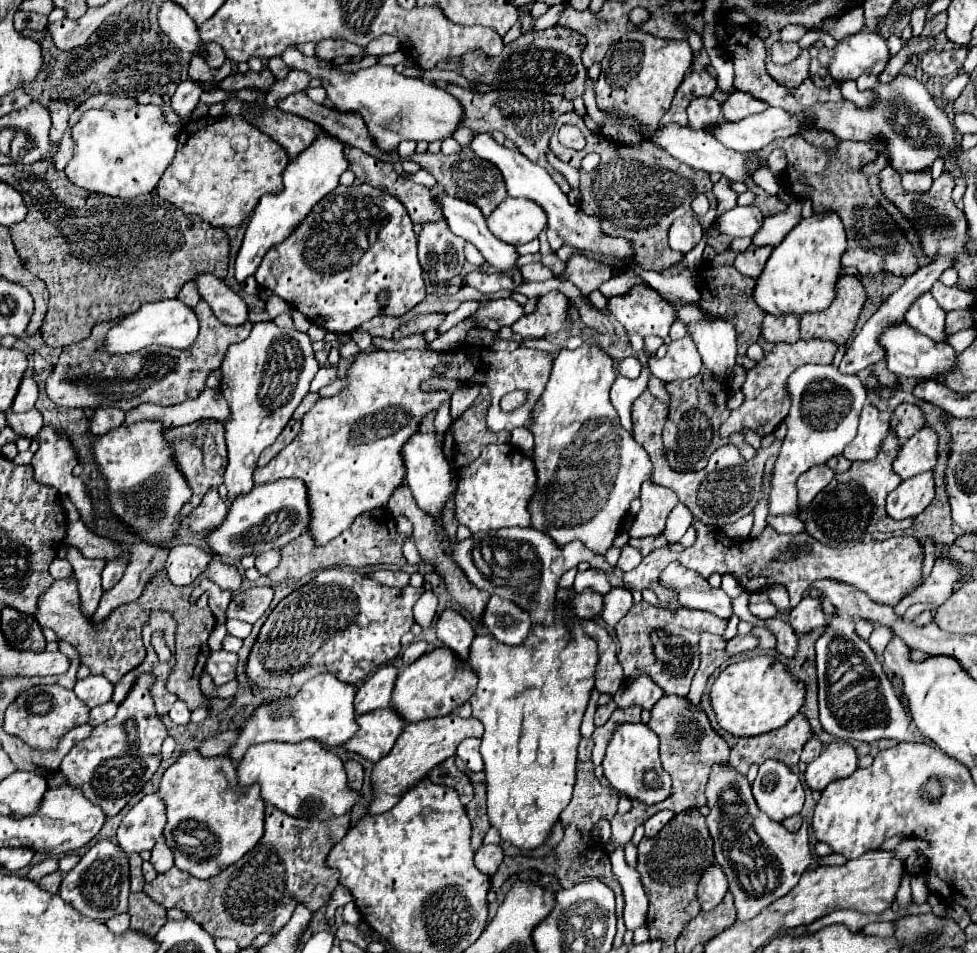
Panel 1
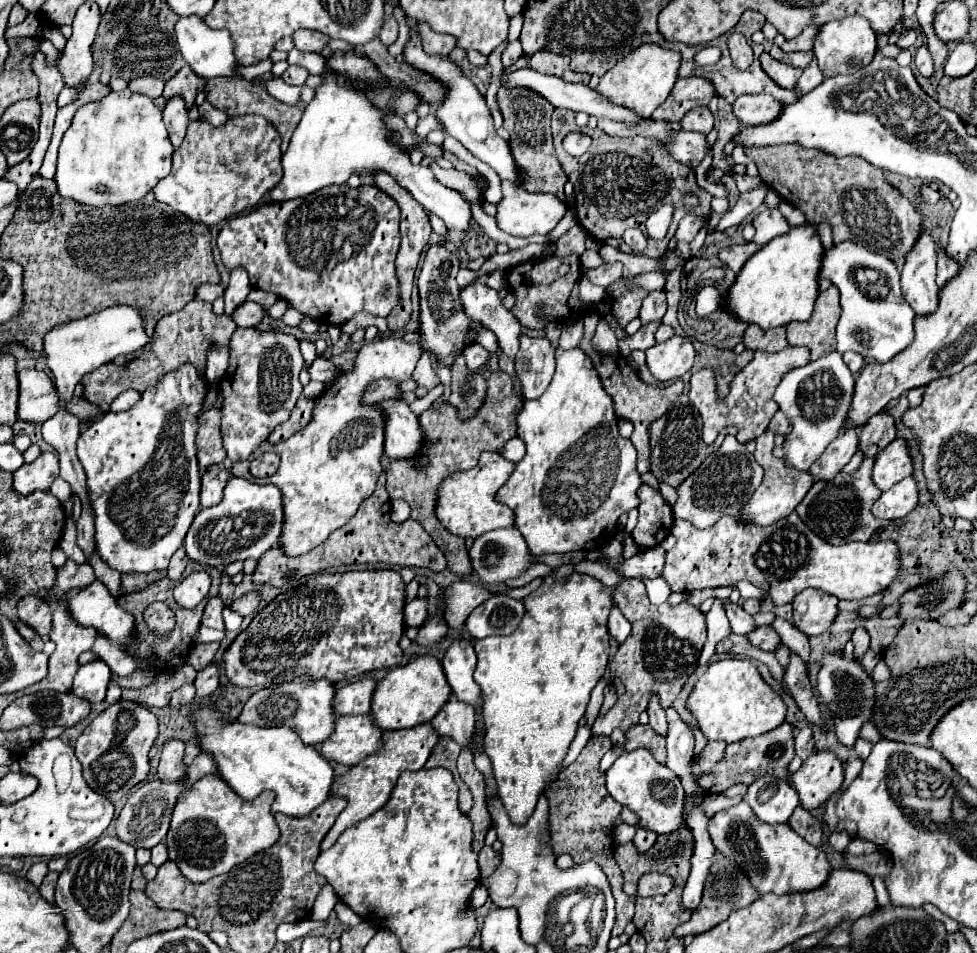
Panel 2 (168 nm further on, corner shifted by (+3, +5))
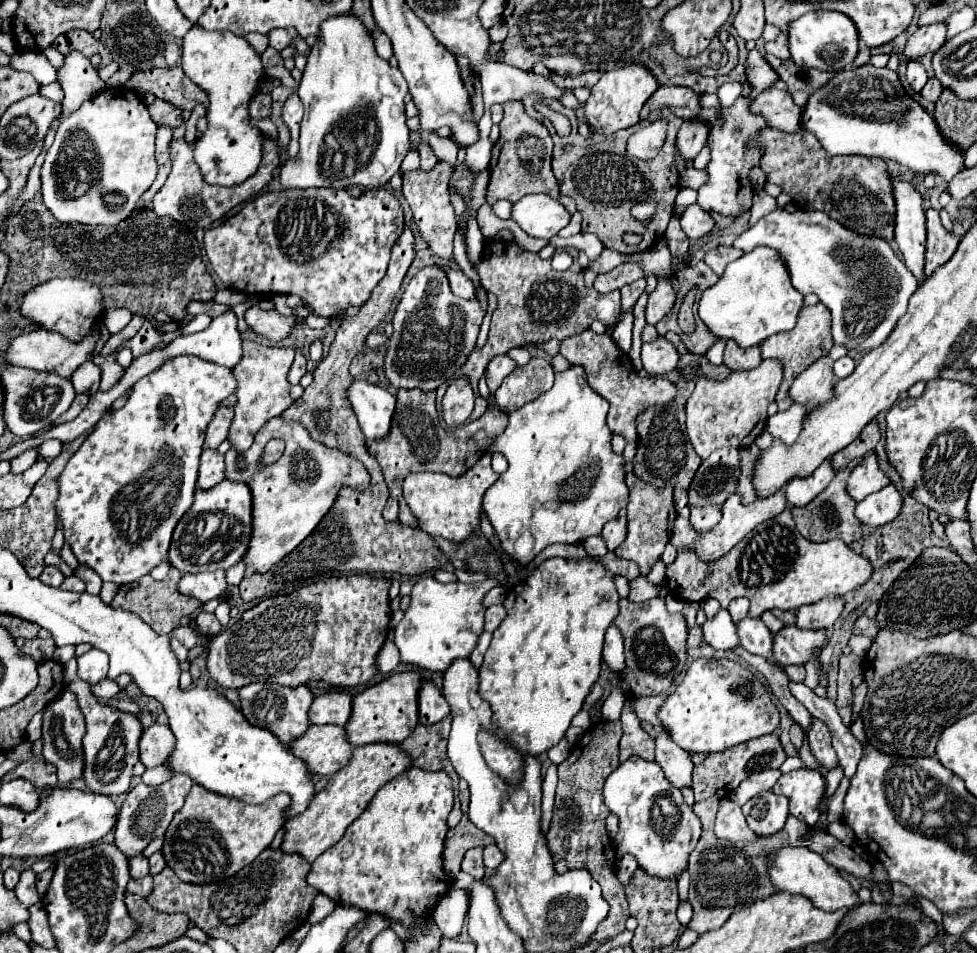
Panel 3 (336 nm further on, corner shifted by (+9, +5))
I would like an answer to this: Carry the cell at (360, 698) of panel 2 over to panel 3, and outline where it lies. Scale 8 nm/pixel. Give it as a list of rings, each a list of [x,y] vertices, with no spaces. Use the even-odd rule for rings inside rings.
[[[328,691],[318,695],[310,707],[310,723],[314,725],[346,725],[352,713],[352,693]]]

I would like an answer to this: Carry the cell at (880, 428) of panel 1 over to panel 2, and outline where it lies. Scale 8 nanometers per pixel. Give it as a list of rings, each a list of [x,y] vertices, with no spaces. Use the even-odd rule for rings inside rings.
[[[848,427],[840,433],[840,437],[836,437],[836,441],[828,445],[828,449],[812,463],[808,471],[814,477],[814,481],[832,479],[842,471],[842,467],[852,459],[856,451],[858,451],[856,429]]]

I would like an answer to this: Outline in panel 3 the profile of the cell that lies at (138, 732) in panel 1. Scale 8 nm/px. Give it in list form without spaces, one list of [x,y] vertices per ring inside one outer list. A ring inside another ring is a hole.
[[[70,659],[64,665],[64,683],[66,689],[76,693],[80,701],[80,709],[86,717],[86,735],[82,739],[82,749],[84,749],[84,773],[82,779],[86,787],[92,793],[100,795],[122,795],[128,791],[130,781],[132,781],[132,767],[138,761],[138,741],[142,737],[142,723],[136,715],[124,713],[118,709],[112,709],[108,705],[102,705],[90,691],[88,685],[78,679],[76,675],[76,659]]]

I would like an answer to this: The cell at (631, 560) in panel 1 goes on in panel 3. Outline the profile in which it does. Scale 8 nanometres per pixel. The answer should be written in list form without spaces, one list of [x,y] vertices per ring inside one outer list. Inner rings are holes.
[[[590,537],[584,541],[584,549],[590,557],[604,557],[608,553],[608,547],[602,537]]]

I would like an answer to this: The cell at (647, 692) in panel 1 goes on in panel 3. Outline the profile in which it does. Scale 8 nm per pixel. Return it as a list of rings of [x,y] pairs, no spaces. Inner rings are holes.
[[[660,729],[654,741],[656,741],[656,763],[664,769],[670,783],[676,785],[678,789],[692,785],[694,763],[690,755],[670,739],[670,733],[666,729]]]

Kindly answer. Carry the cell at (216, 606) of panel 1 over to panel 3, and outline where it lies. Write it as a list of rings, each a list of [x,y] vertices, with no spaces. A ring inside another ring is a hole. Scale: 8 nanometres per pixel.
[[[198,611],[196,617],[194,617],[194,621],[196,621],[196,627],[198,627],[204,635],[210,635],[210,637],[218,635],[220,629],[222,629],[222,625],[216,621],[216,615],[214,615],[214,613]]]

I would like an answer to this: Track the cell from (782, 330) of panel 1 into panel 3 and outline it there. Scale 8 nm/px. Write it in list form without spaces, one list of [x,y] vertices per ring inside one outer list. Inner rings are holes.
[[[728,339],[726,341],[726,351],[724,351],[724,365],[728,365],[732,371],[736,369],[752,369],[762,363],[760,355],[760,345],[754,345],[750,349],[738,347],[736,341]]]

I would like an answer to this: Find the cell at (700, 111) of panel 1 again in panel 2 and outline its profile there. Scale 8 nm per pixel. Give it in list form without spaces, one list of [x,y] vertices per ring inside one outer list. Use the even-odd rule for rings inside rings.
[[[696,107],[686,113],[686,117],[680,121],[684,131],[698,131],[708,135],[714,129],[714,117],[708,107]]]

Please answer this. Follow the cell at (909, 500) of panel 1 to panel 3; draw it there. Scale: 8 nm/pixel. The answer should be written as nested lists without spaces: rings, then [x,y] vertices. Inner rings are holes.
[[[890,483],[884,489],[868,495],[864,501],[856,505],[856,517],[870,527],[880,527],[898,517],[902,509],[902,495]]]

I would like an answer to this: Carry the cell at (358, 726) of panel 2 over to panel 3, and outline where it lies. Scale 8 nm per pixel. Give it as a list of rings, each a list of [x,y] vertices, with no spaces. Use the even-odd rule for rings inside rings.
[[[312,725],[290,749],[318,775],[334,775],[352,759],[352,745],[340,725]]]

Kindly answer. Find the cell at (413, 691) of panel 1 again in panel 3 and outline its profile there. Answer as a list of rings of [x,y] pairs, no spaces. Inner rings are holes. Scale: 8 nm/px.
[[[402,671],[364,689],[352,701],[352,717],[346,723],[348,741],[352,745],[368,745],[376,741],[402,743],[418,725],[418,691],[424,679],[416,671]]]

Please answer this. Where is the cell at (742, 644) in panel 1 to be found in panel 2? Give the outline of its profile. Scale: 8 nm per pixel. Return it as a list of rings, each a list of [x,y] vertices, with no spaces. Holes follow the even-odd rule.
[[[758,627],[756,631],[752,631],[752,633],[748,635],[748,639],[750,639],[756,647],[760,647],[760,649],[764,649],[764,651],[770,651],[770,653],[774,653],[774,651],[778,649],[778,645],[782,643],[780,635],[778,635],[772,627]]]

